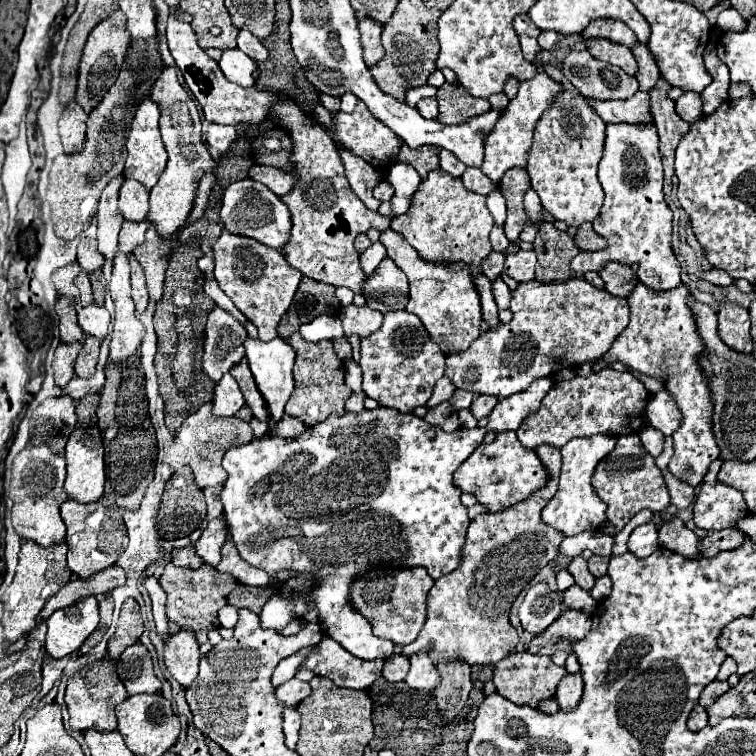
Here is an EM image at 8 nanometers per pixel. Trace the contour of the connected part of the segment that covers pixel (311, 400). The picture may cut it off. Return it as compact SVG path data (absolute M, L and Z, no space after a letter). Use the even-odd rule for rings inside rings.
M293 334L291 338L287 338L287 342L295 348L297 360L295 360L295 368L293 368L295 390L285 406L285 414L301 420L307 426L319 424L319 422L327 420L331 414L343 416L345 414L343 406L345 406L345 400L351 396L351 390L343 382L343 372L345 372L343 362L331 350L331 342L321 340L321 342L313 344L313 342L305 342L299 334Z

